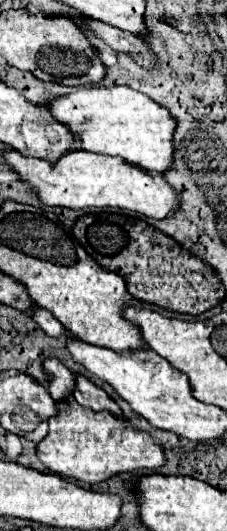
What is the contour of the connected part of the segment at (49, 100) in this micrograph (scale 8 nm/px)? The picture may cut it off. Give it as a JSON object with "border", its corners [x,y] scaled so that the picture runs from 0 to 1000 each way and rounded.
{"border":[[[401,162],[286,181],[198,177],[189,200],[216,203],[216,211],[233,211],[233,222],[286,234],[322,256],[339,256],[339,264],[357,264],[366,282],[533,294],[568,309],[604,309],[648,324],[727,324],[753,316],[753,260],[771,226],[718,200],[568,162]]]}

